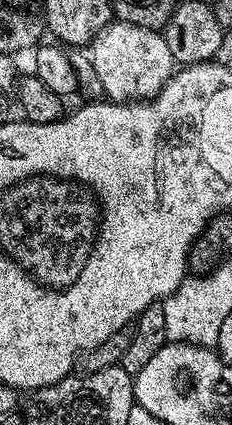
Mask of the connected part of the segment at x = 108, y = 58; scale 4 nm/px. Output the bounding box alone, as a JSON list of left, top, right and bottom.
[88,20,176,101]

